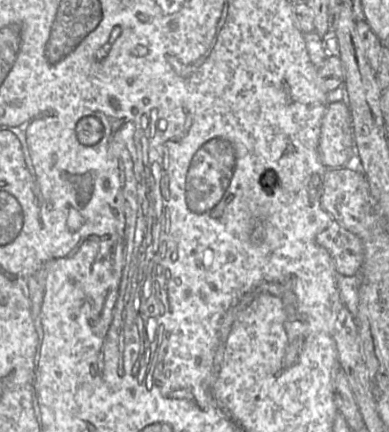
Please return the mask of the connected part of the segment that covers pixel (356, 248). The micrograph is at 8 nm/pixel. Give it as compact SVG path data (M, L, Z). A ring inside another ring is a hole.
M332 221L317 235L316 241L329 252L338 274L343 276L361 274L364 247L363 241L357 235Z

